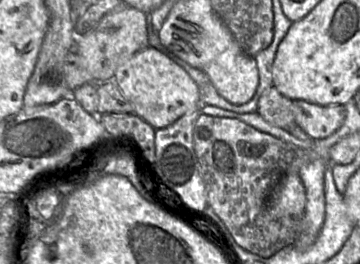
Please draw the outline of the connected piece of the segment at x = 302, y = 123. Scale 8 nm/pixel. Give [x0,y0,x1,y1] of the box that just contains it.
[293,100,344,139]

